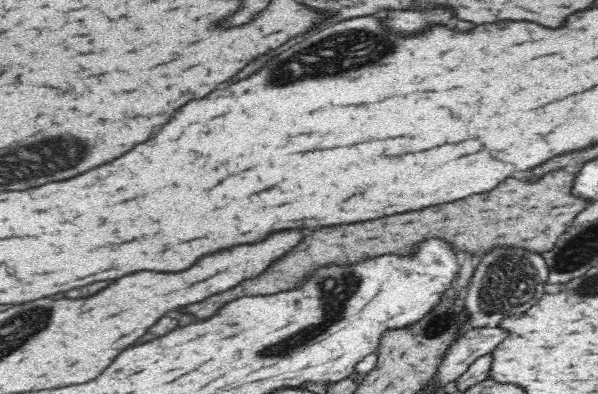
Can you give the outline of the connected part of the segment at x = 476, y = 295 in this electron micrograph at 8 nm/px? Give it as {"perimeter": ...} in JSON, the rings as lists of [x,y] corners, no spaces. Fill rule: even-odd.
{"perimeter":[[[493,248],[491,252],[485,252],[485,254],[481,255],[481,258],[481,264],[473,274],[473,284],[464,293],[467,322],[461,328],[456,340],[463,338],[463,334],[467,330],[471,330],[471,328],[498,327],[506,316],[529,310],[533,304],[537,304],[543,298],[543,294],[547,294],[544,286],[549,280],[550,270],[541,253],[531,252],[525,248]]]}

